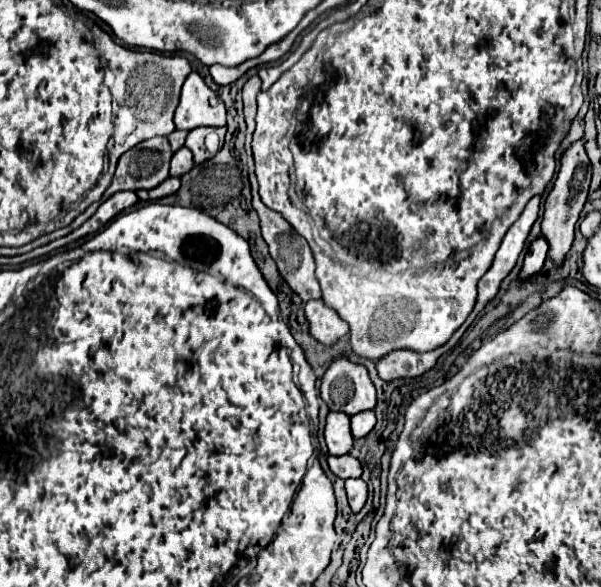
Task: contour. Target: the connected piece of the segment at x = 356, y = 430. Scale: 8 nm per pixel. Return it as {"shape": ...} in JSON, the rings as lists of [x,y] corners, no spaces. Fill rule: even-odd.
{"shape":[[[367,410],[363,414],[355,414],[351,416],[351,434],[353,434],[353,440],[359,440],[363,436],[367,436],[375,426],[375,412],[373,410]]]}

